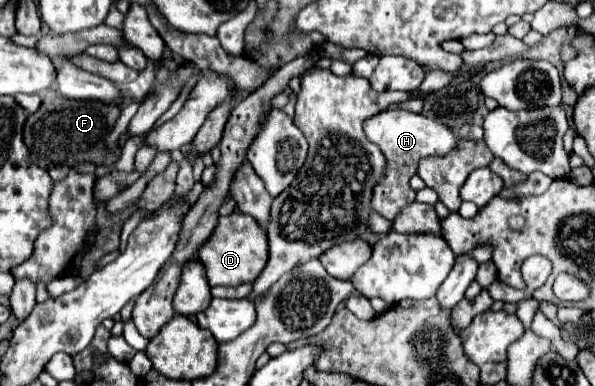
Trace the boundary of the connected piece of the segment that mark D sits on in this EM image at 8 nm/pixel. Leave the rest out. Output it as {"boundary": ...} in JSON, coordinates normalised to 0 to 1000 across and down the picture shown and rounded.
{"boundary":[[[407,549],[370,560],[356,611],[333,648],[333,674],[346,694],[353,741],[400,741],[410,731],[427,731],[427,720],[434,720],[450,674],[447,596],[427,580],[427,570]]]}

